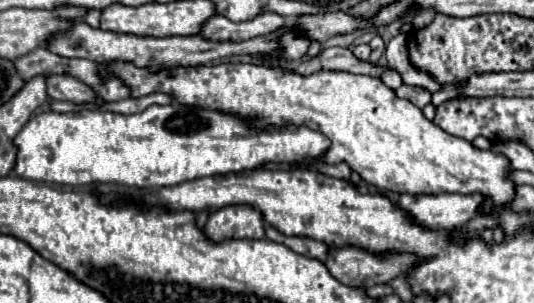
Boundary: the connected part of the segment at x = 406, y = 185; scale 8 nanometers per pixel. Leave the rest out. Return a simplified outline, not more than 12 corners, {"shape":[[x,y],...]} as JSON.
{"shape":[[265,64],[117,72],[135,98],[295,124],[381,192],[511,204],[503,154],[379,78]]}

